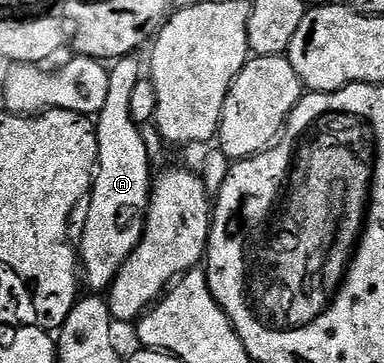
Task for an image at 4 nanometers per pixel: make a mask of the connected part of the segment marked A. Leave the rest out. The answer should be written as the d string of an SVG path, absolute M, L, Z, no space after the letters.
M134 57L113 60L109 68L108 97L104 101L104 109L100 109L96 117L98 165L85 204L86 220L82 223L82 240L76 243L85 286L87 283L89 290L94 293L109 292L120 269L136 245L140 245L146 211L150 208L150 151L142 136L143 128L132 117L132 92L136 90L136 81L144 77L143 64L141 67L136 60Z

